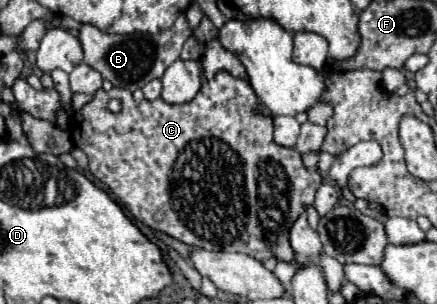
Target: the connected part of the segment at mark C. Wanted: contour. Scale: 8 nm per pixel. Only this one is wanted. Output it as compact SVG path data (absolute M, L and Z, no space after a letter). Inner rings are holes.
M218 72L212 80L204 80L200 92L194 96L194 100L190 100L188 104L168 104L162 98L160 100L142 100L136 102L132 98L132 92L124 92L124 88L112 88L110 92L106 90L98 90L92 98L92 102L88 102L84 108L80 108L78 112L74 112L70 116L68 122L68 130L72 136L72 142L76 146L80 146L84 150L84 154L90 160L90 172L100 178L112 192L114 196L128 208L128 212L138 220L148 224L154 230L166 232L170 236L174 236L176 240L190 244L194 248L204 248L204 250L222 250L222 252L242 252L248 254L256 260L266 260L266 258L278 258L278 260L294 260L294 252L290 248L288 242L288 232L290 226L296 222L296 218L314 202L314 194L318 190L318 186L322 184L322 178L316 170L308 170L302 164L302 156L300 152L296 152L294 148L286 148L286 146L278 146L272 140L272 116L266 116L260 112L260 102L252 90L252 86L248 84L248 80L236 80L234 76L228 76L228 72ZM110 98L118 98L122 102L122 110L118 114L112 114L106 104ZM156 212L162 214L162 218L156 222Z

